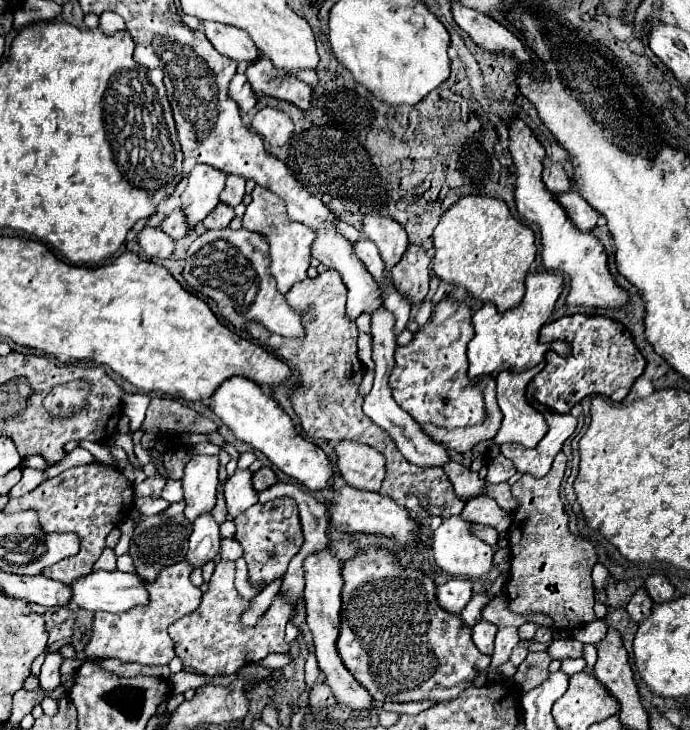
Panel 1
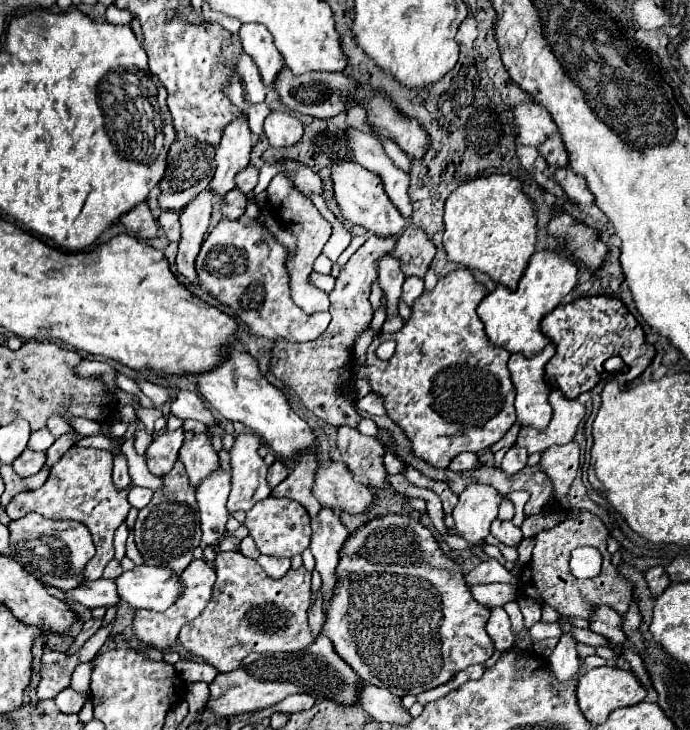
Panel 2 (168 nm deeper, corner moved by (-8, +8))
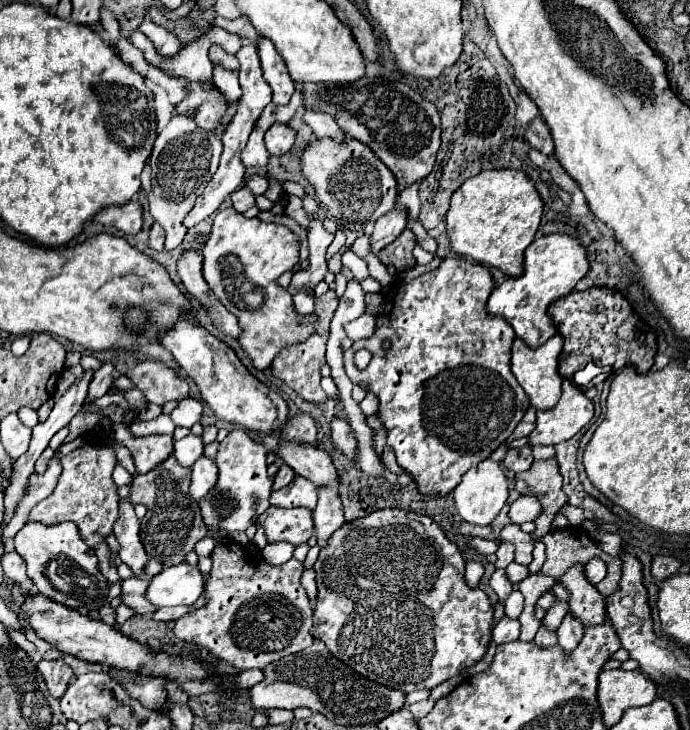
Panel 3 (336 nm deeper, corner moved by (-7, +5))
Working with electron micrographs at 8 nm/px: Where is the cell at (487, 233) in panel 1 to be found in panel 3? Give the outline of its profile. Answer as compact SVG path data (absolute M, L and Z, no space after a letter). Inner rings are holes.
M486 170L468 178L452 194L446 214L450 246L462 258L500 268L506 276L520 276L524 272L524 250L540 226L542 206L542 198L528 174L520 170Z

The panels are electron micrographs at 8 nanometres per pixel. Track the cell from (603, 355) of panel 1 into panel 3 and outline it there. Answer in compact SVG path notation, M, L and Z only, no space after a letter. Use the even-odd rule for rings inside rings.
M602 286L602 288L588 288L582 292L574 290L568 296L562 296L556 302L552 302L548 308L548 314L552 316L558 332L564 338L564 350L560 354L560 374L566 376L568 380L574 376L576 370L584 368L588 362L596 362L600 366L610 366L614 370L620 370L624 366L634 366L638 372L648 372L654 364L654 354L656 354L654 330L646 328L644 334L640 334L640 336L634 334L634 326L638 324L638 316L634 314L634 308L630 306L628 298L614 288Z

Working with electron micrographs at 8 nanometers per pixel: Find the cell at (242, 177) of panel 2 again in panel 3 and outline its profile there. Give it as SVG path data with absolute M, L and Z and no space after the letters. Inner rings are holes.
M254 174L254 176L250 176L250 178L246 180L246 186L248 186L256 196L260 196L260 194L264 194L264 192L268 190L268 178Z

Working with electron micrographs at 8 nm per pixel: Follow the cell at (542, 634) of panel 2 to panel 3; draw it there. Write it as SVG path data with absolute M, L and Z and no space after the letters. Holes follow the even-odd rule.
M556 598L554 604L546 610L546 616L544 616L544 620L542 620L544 626L550 626L550 630L556 630L556 628L560 626L562 618L566 616L566 612L568 612L568 604L566 604L564 600Z

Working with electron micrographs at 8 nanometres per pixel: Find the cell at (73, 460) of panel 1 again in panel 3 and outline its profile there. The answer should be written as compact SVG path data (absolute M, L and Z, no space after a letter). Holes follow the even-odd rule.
M130 486L118 488L120 492L120 516L114 522L114 536L120 542L120 560L130 566L136 576L142 576L144 566L148 564L148 554L140 542L140 520L134 514L132 504L128 502Z

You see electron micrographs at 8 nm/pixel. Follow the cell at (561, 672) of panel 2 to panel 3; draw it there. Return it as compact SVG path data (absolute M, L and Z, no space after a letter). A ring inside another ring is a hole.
M566 614L566 618L562 620L560 628L556 630L558 634L558 644L570 652L574 650L574 646L578 646L578 642L582 640L582 634L584 634L584 626L582 622L578 622L578 618L574 614Z

